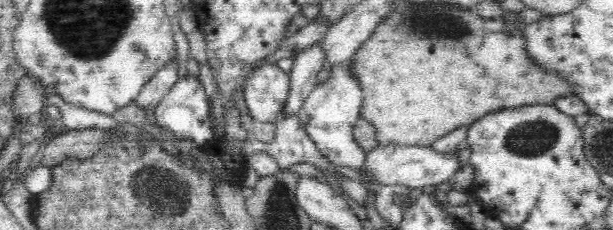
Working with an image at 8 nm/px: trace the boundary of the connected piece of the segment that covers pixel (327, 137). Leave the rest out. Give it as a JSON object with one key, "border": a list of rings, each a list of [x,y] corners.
{"border":[[[347,59],[331,68],[328,80],[313,87],[297,116],[301,128],[305,130],[305,134],[311,136],[321,155],[334,165],[355,168],[363,175],[363,179],[376,182],[362,171],[368,151],[359,147],[353,137],[354,125],[361,118],[364,95],[359,82],[350,73],[350,65],[350,59]]]}

